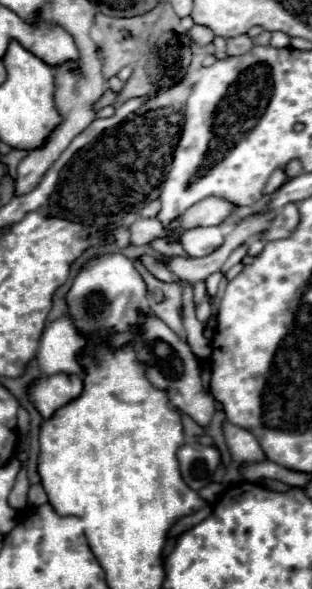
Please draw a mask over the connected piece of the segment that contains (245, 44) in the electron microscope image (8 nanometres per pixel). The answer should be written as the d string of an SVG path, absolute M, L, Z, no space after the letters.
M237 36L237 38L229 38L227 40L227 54L231 56L239 56L239 54L245 54L247 50L251 50L253 42L249 36Z

